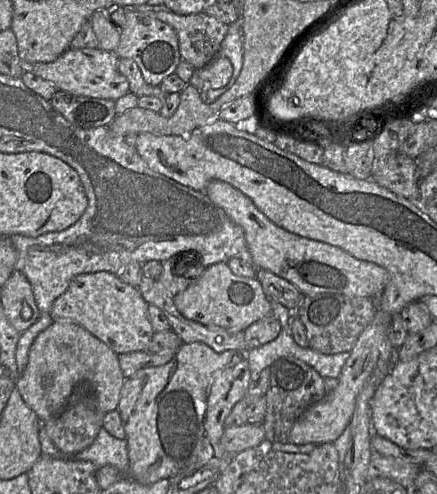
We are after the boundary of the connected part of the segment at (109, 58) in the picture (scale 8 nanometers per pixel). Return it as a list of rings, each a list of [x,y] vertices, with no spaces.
[[[69,47],[55,61],[24,65],[24,70],[31,71],[51,82],[58,90],[72,95],[116,101],[130,92],[127,78],[118,69],[118,60],[116,52],[108,52],[100,48]]]

